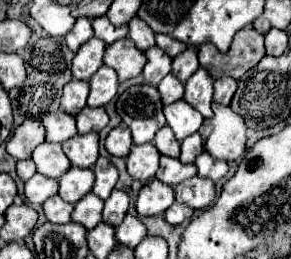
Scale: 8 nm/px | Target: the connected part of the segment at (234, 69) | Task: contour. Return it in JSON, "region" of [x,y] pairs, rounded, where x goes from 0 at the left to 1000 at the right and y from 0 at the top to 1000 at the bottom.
{"region":[[[859,97],[804,135],[804,158],[777,205],[756,205],[729,166],[687,174],[687,251],[722,274],[735,305],[790,290],[825,305],[859,259],[880,259],[907,220],[907,143]]]}

